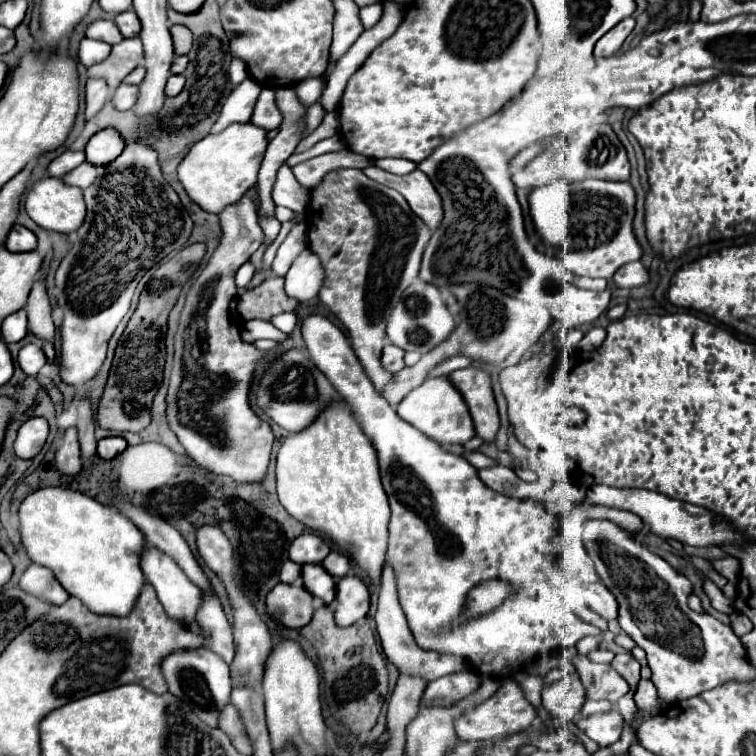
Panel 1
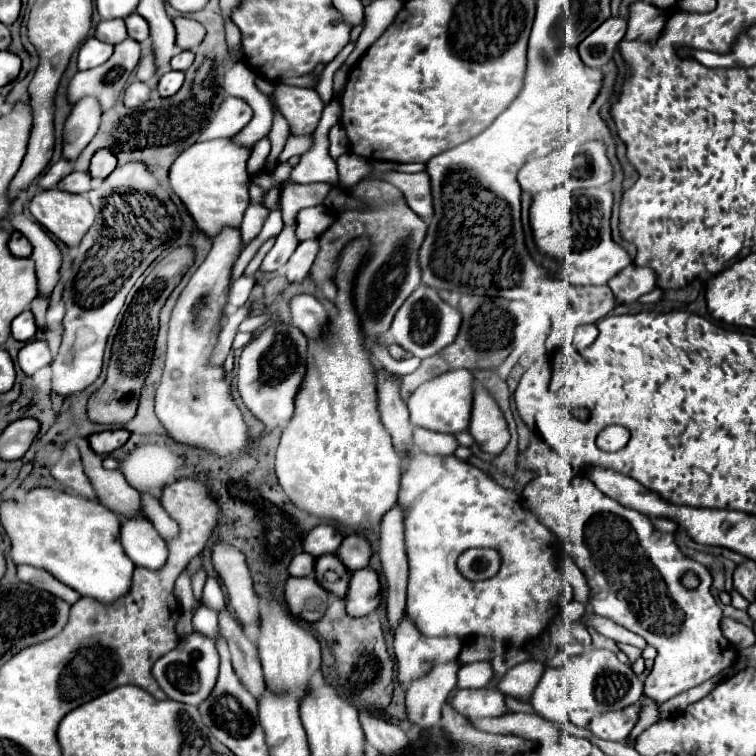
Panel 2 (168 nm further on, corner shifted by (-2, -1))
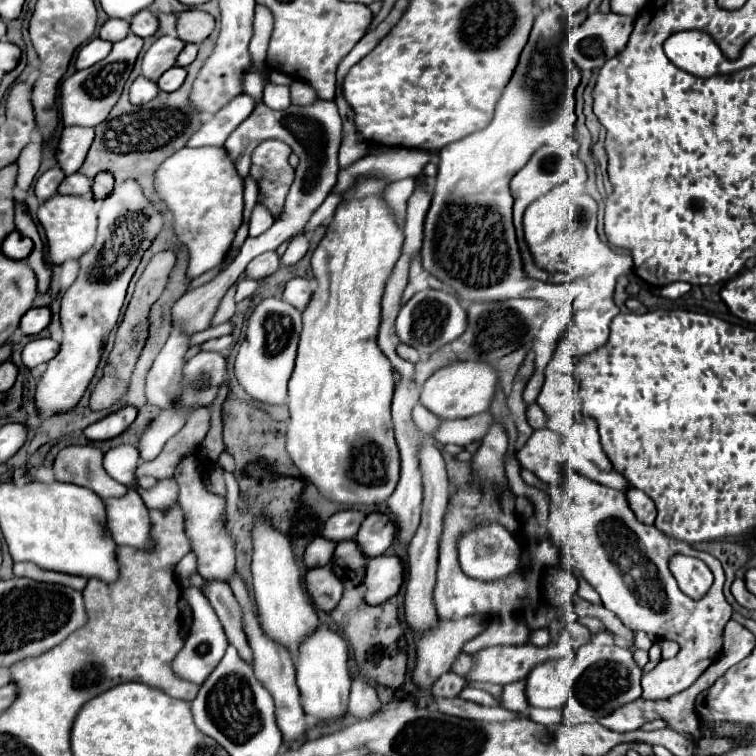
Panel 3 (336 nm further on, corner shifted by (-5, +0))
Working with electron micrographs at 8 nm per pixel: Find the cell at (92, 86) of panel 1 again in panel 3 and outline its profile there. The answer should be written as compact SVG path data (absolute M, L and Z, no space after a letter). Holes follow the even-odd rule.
M65 127L61 131L61 139L57 147L57 161L63 167L65 175L79 171L93 143L93 137L95 137L93 127Z

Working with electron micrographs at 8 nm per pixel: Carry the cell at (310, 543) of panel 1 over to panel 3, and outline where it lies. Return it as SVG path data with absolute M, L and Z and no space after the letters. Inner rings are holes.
M339 511L335 515L331 515L331 519L327 519L321 537L333 541L333 543L341 543L341 541L351 541L357 531L359 531L359 523L365 519L365 515L361 511Z

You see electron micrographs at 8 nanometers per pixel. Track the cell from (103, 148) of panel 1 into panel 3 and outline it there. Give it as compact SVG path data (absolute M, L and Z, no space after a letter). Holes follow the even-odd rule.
M101 171L97 173L97 177L93 179L93 193L95 193L95 199L103 199L103 195L109 195L113 187L113 175L109 171Z

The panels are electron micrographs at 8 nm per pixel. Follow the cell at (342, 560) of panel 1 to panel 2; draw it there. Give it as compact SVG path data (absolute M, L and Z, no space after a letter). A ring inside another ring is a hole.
M350 534L340 544L336 556L344 562L344 566L350 572L354 572L354 570L360 570L360 568L368 566L370 558L372 558L372 544L362 534Z

